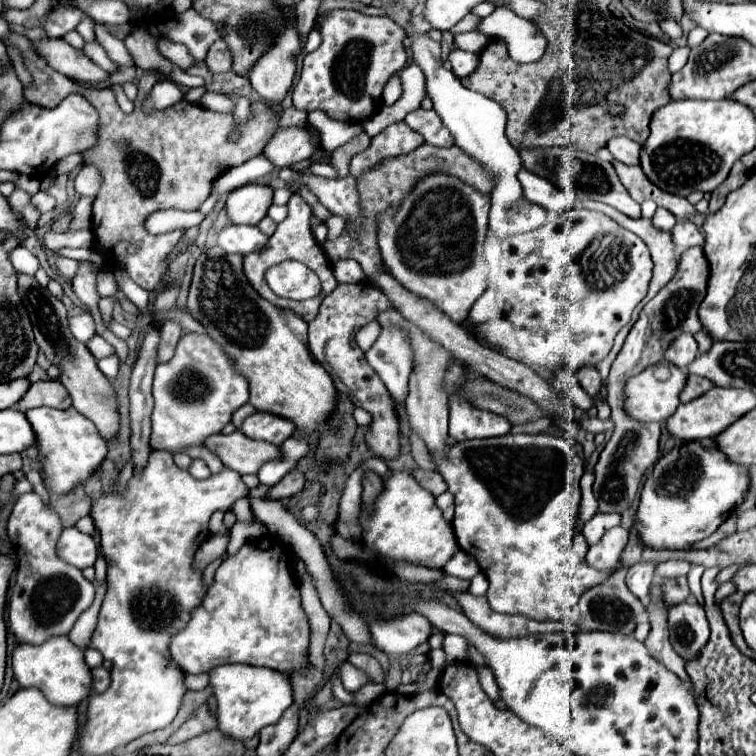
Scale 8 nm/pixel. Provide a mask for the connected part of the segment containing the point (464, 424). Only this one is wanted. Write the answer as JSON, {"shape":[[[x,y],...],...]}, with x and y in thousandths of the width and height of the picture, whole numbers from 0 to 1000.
{"shape":[[[599,481],[589,497],[589,513],[594,519],[594,577],[602,585],[623,579],[655,579],[673,574],[676,561],[663,550],[655,550],[642,542],[631,542],[607,526],[604,513],[612,505],[612,487]]]}

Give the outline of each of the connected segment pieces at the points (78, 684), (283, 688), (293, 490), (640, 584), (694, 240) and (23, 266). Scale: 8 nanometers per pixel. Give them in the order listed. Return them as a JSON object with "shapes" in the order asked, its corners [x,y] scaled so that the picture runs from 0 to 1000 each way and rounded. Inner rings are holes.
{"shapes":[[[[73,841],[54,854],[25,852],[17,862],[17,889],[28,910],[52,910],[73,934],[104,934],[120,918],[120,886],[104,860],[89,841]]],[[[295,878],[276,889],[276,907],[287,923],[287,963],[308,979],[329,979],[345,963],[364,958],[388,931],[388,910],[374,889],[332,884],[327,878]]],[[[385,622],[364,643],[358,643],[351,656],[358,661],[380,661],[380,659],[396,653],[401,640],[403,640],[403,630],[396,622]]],[[[848,743],[848,746],[837,746],[829,757],[829,778],[848,794],[853,786],[858,791],[858,780],[861,780],[861,765],[864,765],[864,754],[866,754],[866,743]]],[[[896,294],[893,302],[888,304],[888,310],[890,310],[893,325],[901,331],[930,323],[930,310],[919,302],[917,294]]],[[[25,325],[15,333],[15,347],[22,360],[36,362],[36,365],[46,365],[46,360],[52,357],[52,344],[30,325]]]]}

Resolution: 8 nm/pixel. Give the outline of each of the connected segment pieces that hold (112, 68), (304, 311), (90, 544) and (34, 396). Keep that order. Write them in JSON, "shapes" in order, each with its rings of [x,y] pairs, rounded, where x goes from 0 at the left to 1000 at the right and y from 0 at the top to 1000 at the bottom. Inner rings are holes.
{"shapes":[[[[128,53],[115,56],[112,63],[110,63],[110,69],[112,69],[126,85],[131,85],[136,93],[142,93],[142,95],[155,95],[155,93],[157,93],[157,85],[152,85],[152,82],[142,74],[142,69],[136,69],[136,63],[134,63],[134,58],[131,58]]],[[[388,254],[385,262],[382,262],[382,270],[380,270],[380,278],[382,278],[382,280],[380,280],[380,288],[377,288],[374,294],[369,294],[369,299],[366,299],[364,310],[356,315],[353,325],[351,325],[348,331],[343,331],[343,333],[337,333],[337,336],[327,336],[327,339],[321,341],[321,354],[324,354],[327,370],[335,376],[335,381],[337,381],[348,394],[353,394],[358,402],[364,402],[364,405],[369,405],[369,407],[382,407],[382,410],[393,413],[401,423],[411,423],[411,418],[417,418],[417,415],[422,413],[425,397],[446,378],[446,370],[443,370],[443,365],[440,365],[438,347],[433,344],[433,339],[427,336],[422,320],[419,320],[419,317],[414,315],[414,310],[411,310],[411,280],[414,280],[411,272],[401,265],[401,259],[398,259],[396,254]],[[374,344],[393,344],[393,347],[401,347],[406,354],[411,354],[411,357],[422,365],[422,370],[425,370],[425,389],[417,392],[417,394],[411,394],[411,397],[398,397],[398,399],[390,399],[390,397],[373,394],[366,392],[366,389],[361,389],[361,384],[353,378],[348,362],[351,362],[353,354],[358,354],[358,352],[364,352],[364,349],[369,349],[369,347],[374,347]]],[[[86,698],[75,714],[75,735],[89,741],[99,751],[123,749],[128,741],[128,720],[118,706],[107,706],[102,698]]],[[[60,503],[60,505],[46,505],[38,511],[33,524],[20,534],[25,545],[36,545],[41,540],[91,540],[91,519],[83,513],[78,503]]]]}

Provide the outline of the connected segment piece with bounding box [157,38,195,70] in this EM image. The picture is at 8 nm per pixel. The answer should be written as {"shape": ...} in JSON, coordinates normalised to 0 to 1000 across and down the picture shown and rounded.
{"shape":[[[210,50],[208,53],[208,66],[218,77],[224,77],[229,85],[234,85],[237,90],[242,90],[242,93],[247,93],[247,90],[253,90],[258,85],[258,79],[253,77],[250,66],[242,58],[231,58],[231,56],[221,53],[221,50]]]}

